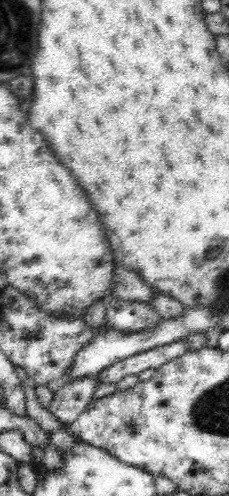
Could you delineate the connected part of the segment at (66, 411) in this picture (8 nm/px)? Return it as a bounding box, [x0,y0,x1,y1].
[47,374,99,426]

